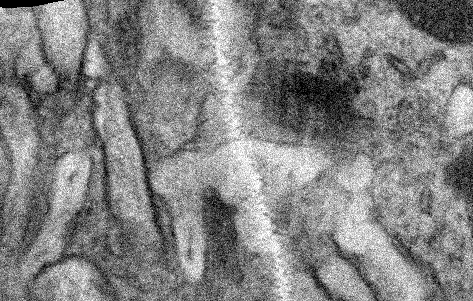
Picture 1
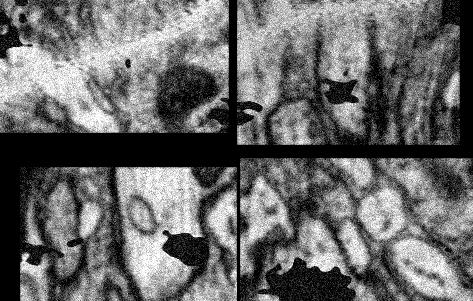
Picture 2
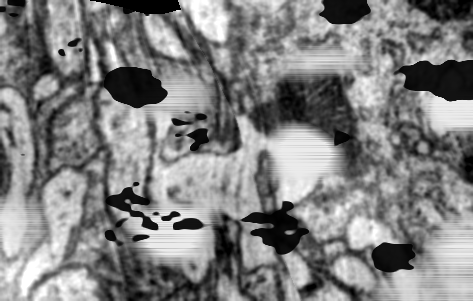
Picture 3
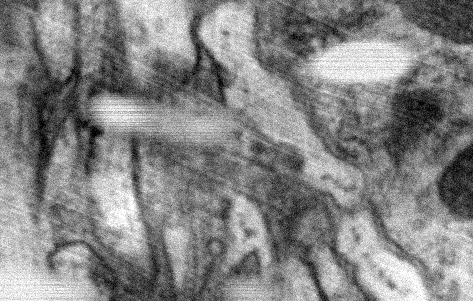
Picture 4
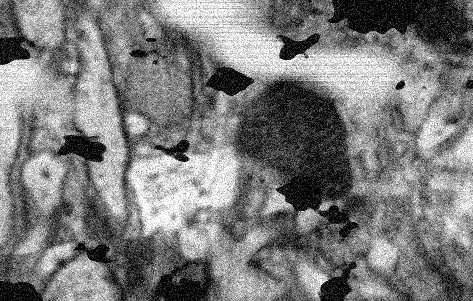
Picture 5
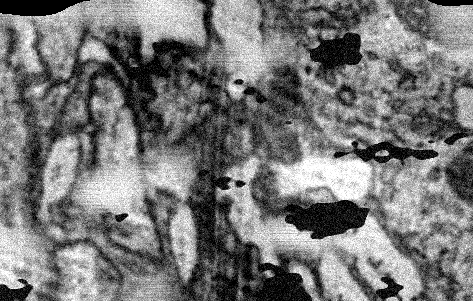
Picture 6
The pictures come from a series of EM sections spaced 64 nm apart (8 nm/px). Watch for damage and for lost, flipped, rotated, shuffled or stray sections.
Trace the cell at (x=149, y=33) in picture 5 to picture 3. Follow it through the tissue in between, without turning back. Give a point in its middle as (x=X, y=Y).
(x=162, y=40)

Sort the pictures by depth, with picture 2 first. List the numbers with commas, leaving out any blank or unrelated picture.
2, 4, 6, 1, 3, 5

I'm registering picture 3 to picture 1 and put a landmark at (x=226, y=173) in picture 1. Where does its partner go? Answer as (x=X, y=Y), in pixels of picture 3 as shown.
(x=227, y=185)

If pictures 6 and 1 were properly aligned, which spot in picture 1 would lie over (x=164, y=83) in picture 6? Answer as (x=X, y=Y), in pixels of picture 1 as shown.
(x=159, y=108)

